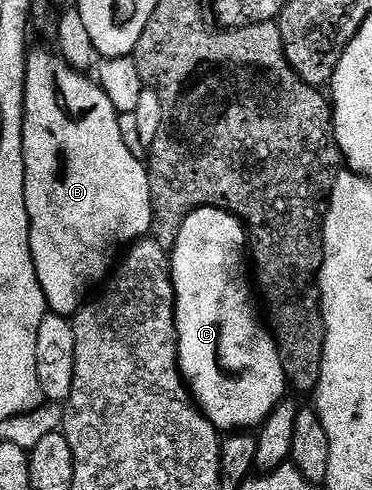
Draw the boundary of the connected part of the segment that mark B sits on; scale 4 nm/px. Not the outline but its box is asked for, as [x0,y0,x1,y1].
[24,50,152,316]

